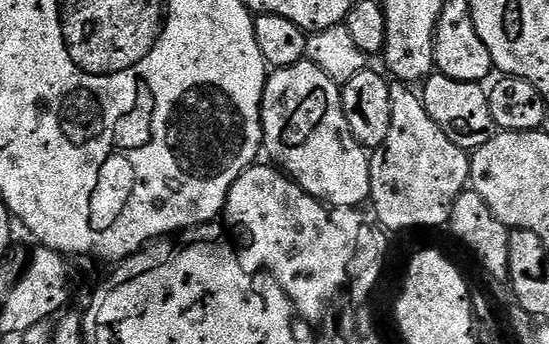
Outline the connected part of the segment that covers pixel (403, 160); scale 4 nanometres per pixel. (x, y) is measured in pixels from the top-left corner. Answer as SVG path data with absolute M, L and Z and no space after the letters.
M398 81L391 83L391 128L389 129L389 137L385 137L385 141L380 147L374 148L371 160L371 198L370 206L375 206L374 218L388 232L407 231L410 227L443 227L446 228L451 222L451 210L457 201L457 197L468 186L471 178L471 160L468 152L462 151L457 145L453 145L453 141L449 141L449 137L445 137L445 133L441 133L441 125L437 125L437 121L433 121L433 117L429 117L429 113L425 109L422 98L418 94L415 95L410 86Z

